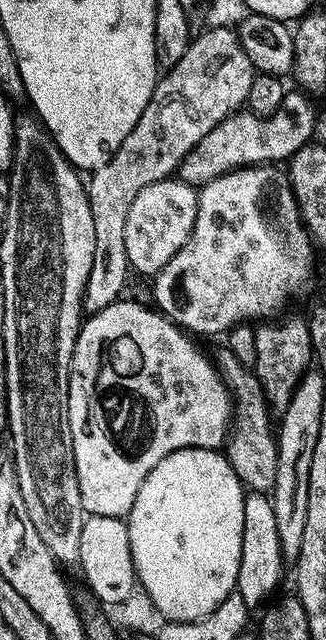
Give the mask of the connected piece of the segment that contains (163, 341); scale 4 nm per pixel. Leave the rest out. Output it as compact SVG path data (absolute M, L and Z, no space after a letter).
M119 299L104 307L99 313L91 313L82 322L78 331L78 338L74 341L74 354L70 364L70 382L68 383L68 423L72 435L72 455L76 467L76 479L80 483L80 499L87 514L108 515L109 517L125 518L132 511L132 503L136 503L136 495L144 483L144 479L168 455L172 455L181 449L217 449L221 450L228 440L228 434L232 429L232 400L231 390L221 373L218 372L215 362L210 361L198 350L199 343L190 333L183 331L167 316L153 308L145 309L134 301Z

